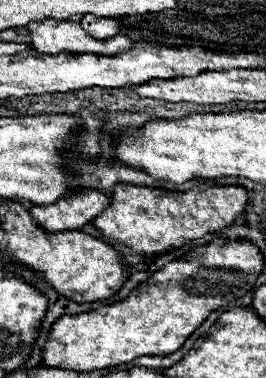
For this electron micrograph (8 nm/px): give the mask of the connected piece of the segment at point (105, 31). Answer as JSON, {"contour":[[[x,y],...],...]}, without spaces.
{"contour":[[[83,16],[81,26],[85,28],[85,32],[89,32],[93,38],[103,40],[103,38],[111,38],[119,34],[119,20],[117,18],[97,18],[97,16]]]}

